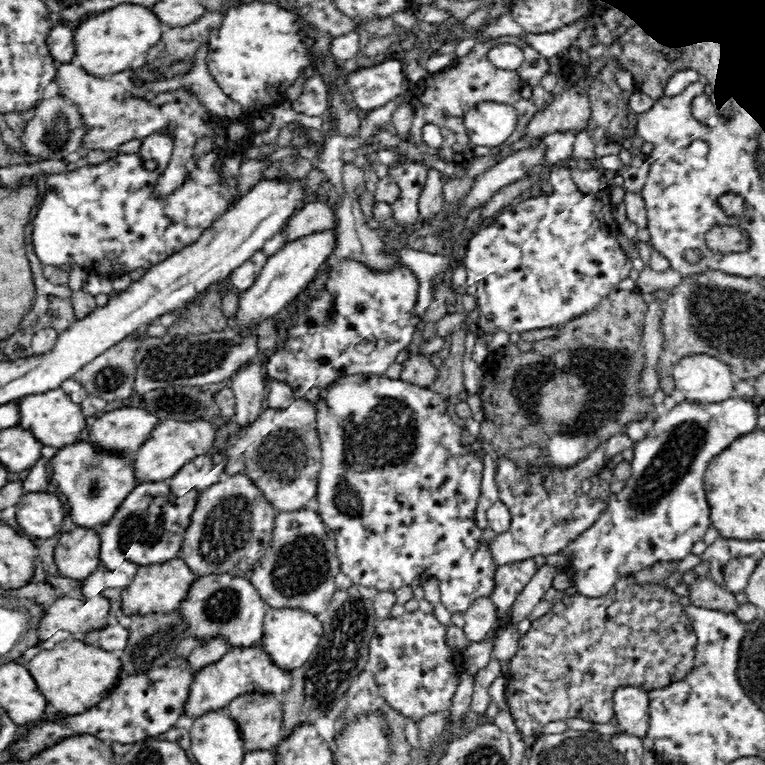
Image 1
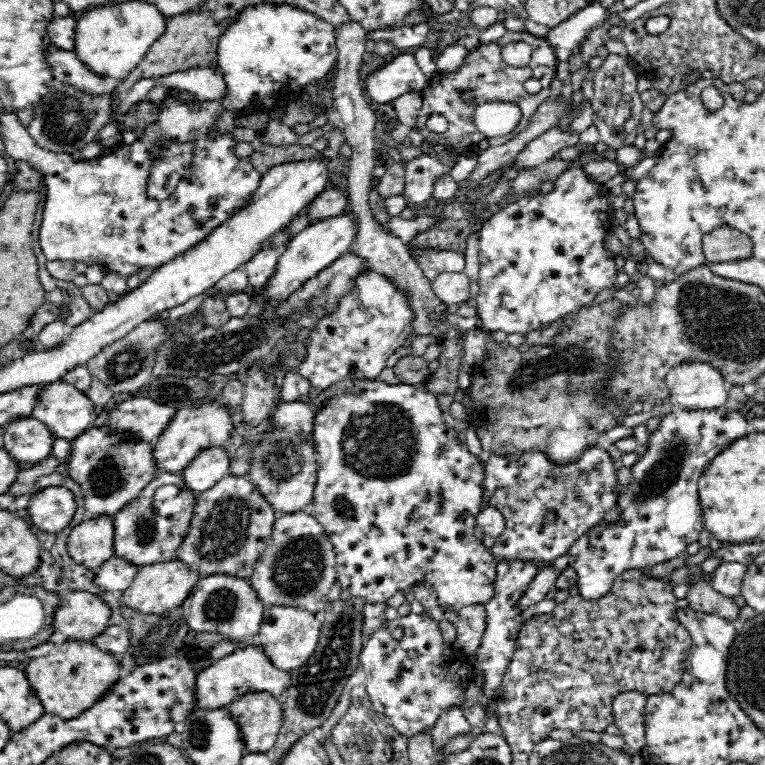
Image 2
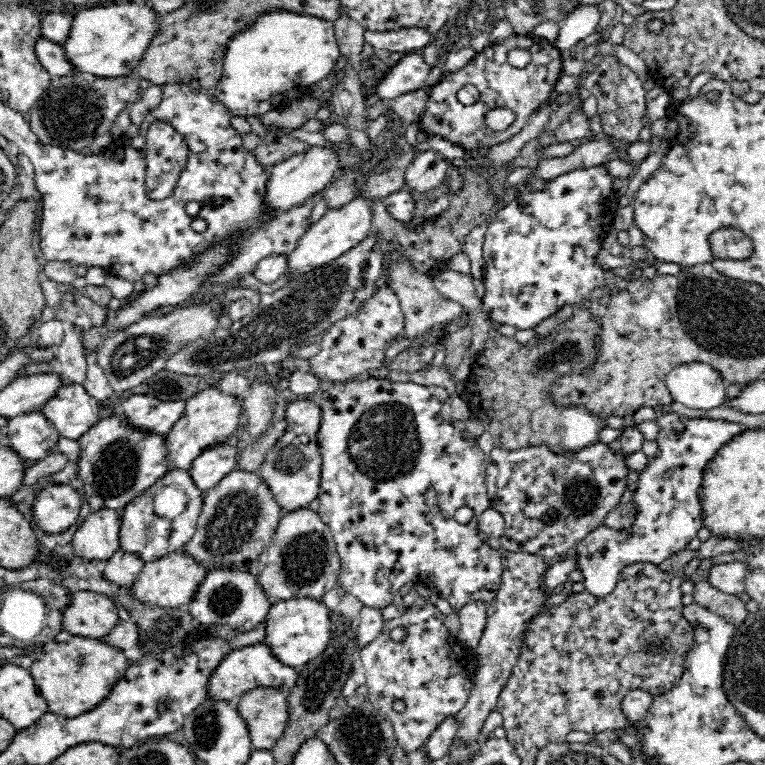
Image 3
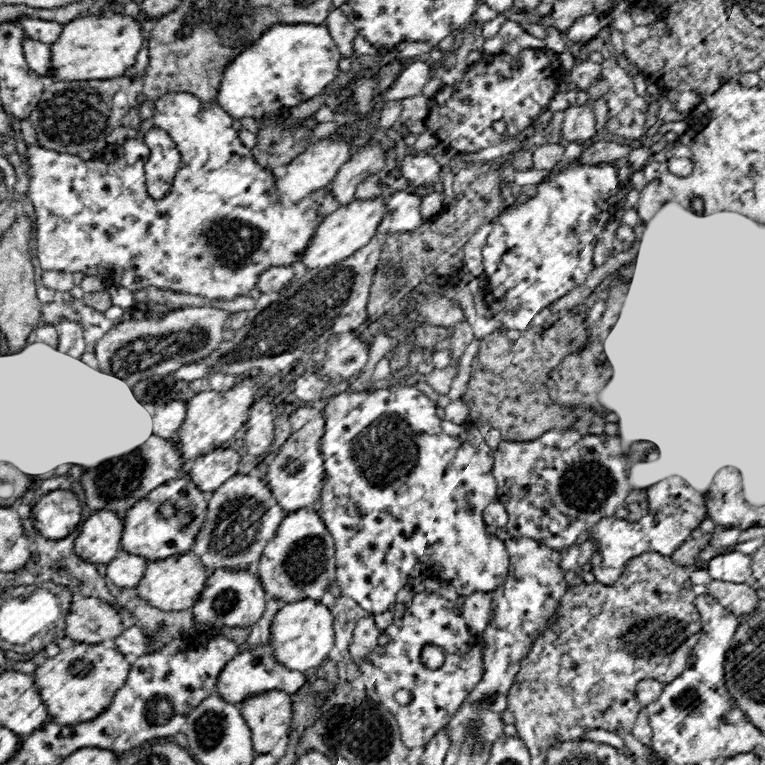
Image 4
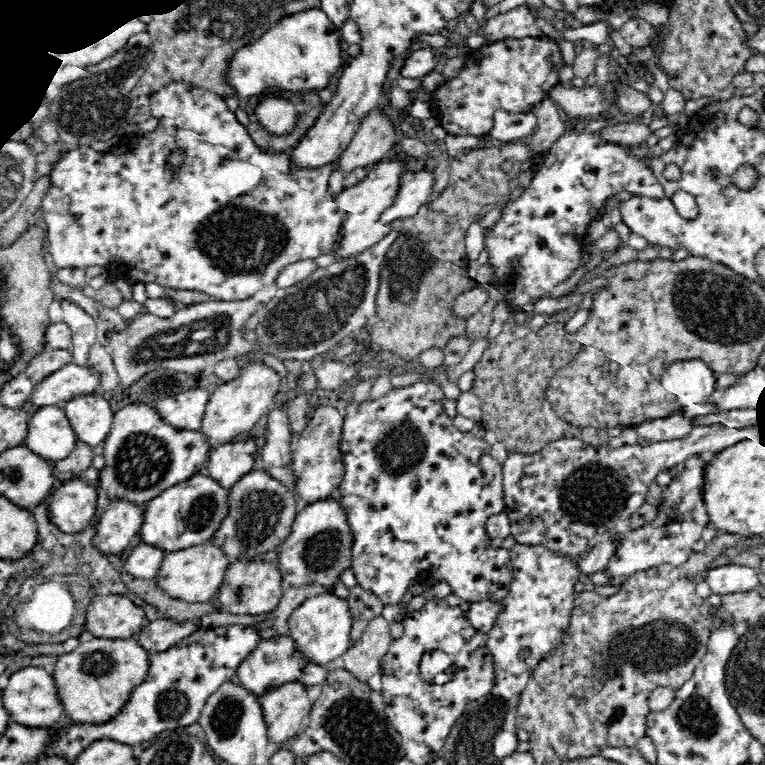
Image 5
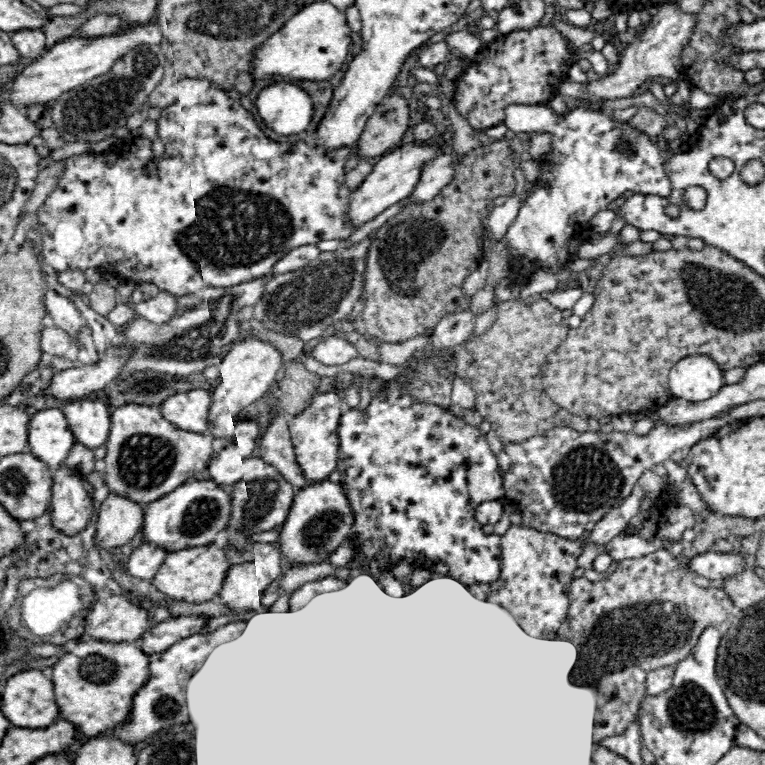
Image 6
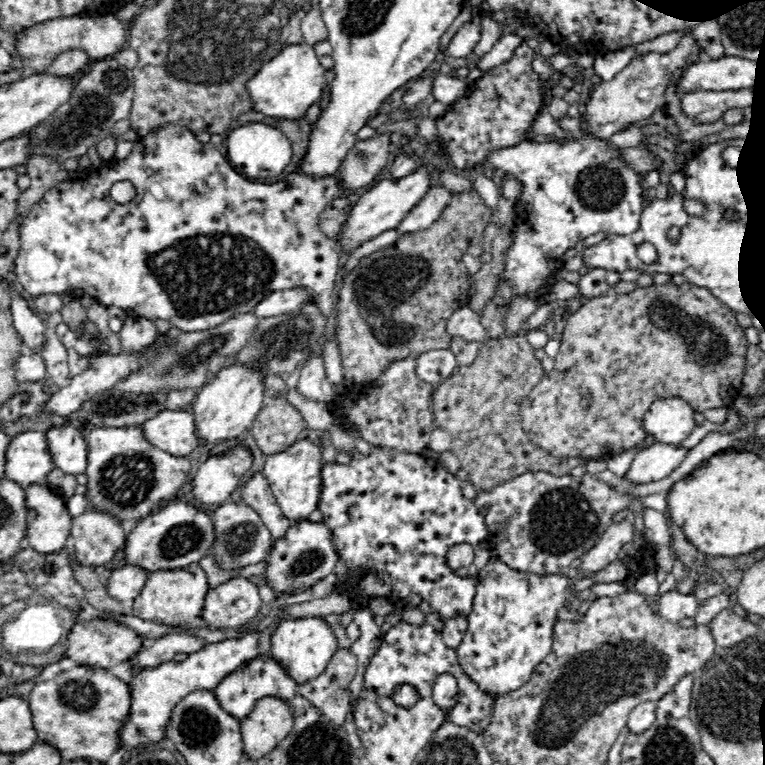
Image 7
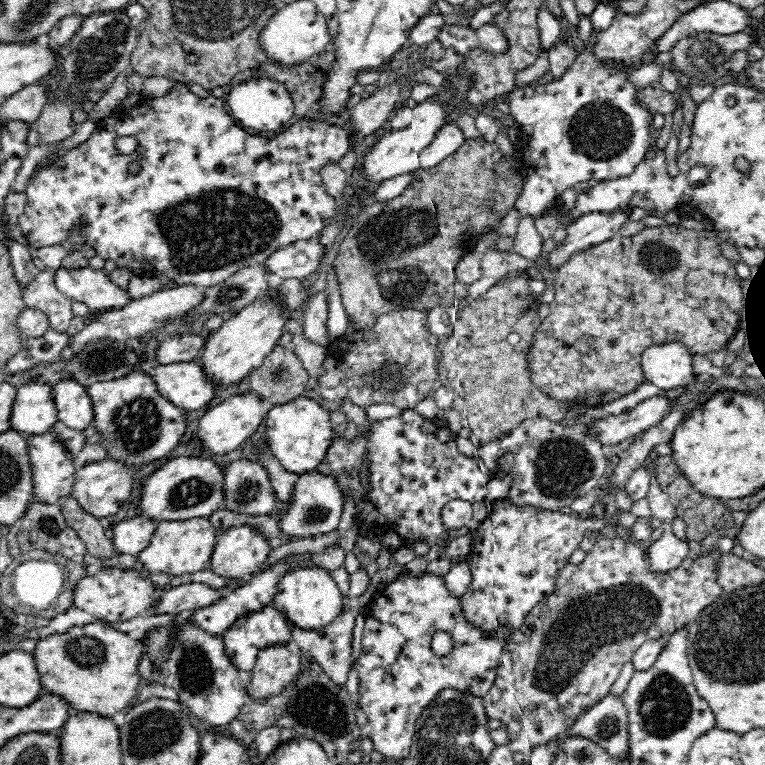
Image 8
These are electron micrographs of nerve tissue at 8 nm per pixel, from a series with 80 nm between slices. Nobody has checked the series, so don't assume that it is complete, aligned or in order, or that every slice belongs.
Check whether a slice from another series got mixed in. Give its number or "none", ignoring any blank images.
none

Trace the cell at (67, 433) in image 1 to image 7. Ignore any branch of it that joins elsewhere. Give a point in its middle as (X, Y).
(68, 446)

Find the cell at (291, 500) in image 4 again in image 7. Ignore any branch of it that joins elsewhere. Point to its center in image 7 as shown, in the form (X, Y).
(296, 476)

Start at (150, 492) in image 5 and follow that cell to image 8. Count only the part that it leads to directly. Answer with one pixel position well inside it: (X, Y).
(137, 423)

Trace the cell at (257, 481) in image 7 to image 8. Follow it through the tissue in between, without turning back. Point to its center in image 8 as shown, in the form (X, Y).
(284, 481)

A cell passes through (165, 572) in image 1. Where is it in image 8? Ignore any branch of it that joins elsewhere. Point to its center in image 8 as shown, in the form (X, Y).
(184, 546)

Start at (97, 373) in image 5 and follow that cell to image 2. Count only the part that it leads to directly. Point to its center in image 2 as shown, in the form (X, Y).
(4, 407)

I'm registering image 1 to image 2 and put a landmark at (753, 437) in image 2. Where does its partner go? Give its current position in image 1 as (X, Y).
(760, 431)

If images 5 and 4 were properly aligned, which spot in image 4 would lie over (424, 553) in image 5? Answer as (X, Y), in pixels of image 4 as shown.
(412, 557)

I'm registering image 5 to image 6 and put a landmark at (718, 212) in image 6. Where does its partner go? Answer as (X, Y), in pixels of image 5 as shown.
(711, 217)

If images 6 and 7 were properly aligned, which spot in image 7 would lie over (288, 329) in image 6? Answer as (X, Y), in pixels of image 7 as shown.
(262, 372)

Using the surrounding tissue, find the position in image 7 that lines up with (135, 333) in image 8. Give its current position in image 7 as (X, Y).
(135, 377)

